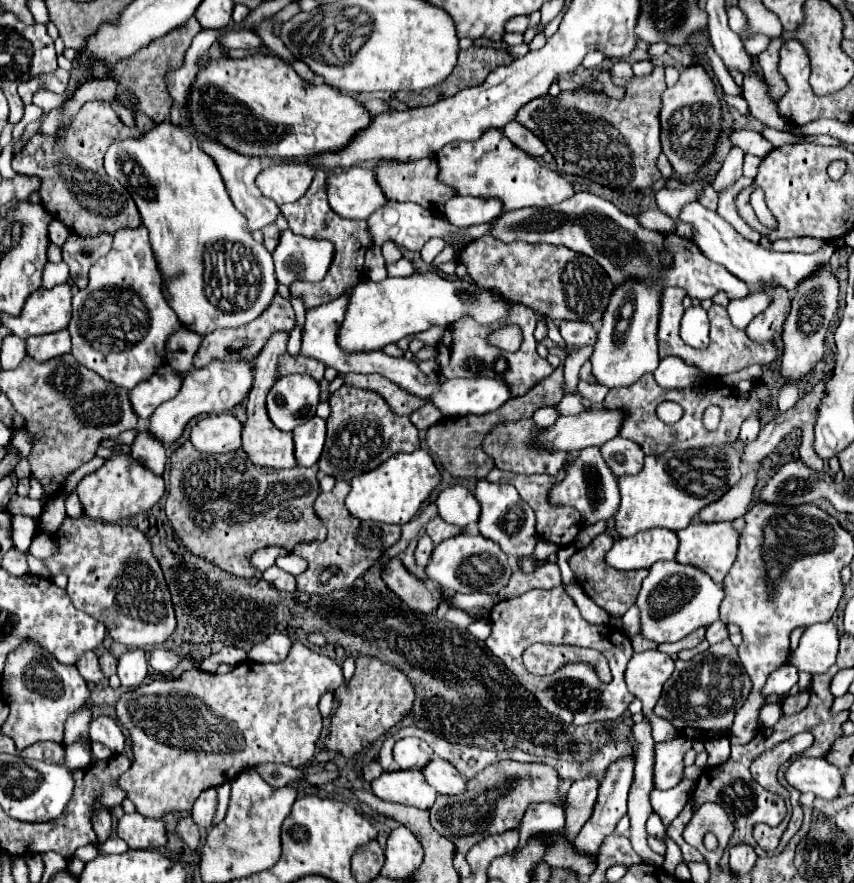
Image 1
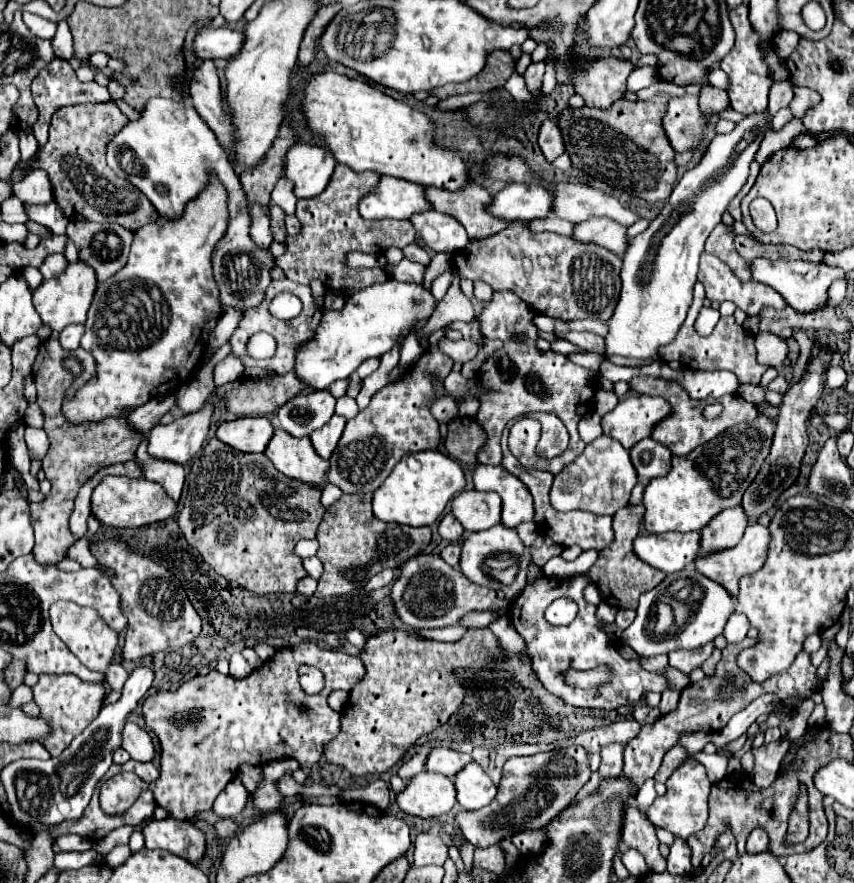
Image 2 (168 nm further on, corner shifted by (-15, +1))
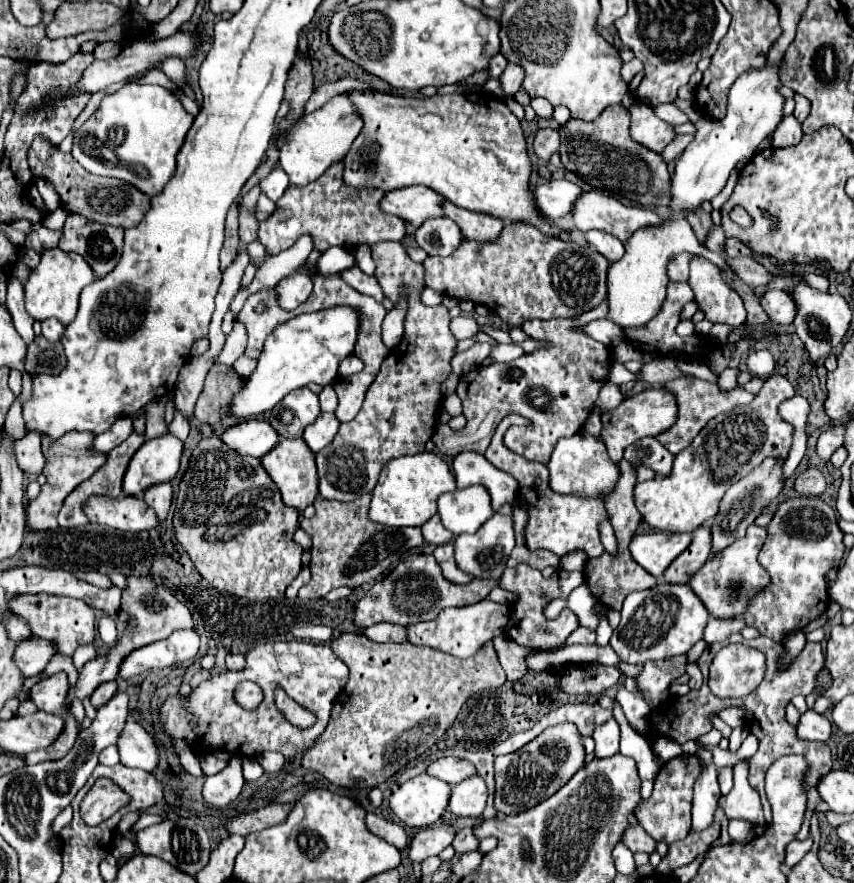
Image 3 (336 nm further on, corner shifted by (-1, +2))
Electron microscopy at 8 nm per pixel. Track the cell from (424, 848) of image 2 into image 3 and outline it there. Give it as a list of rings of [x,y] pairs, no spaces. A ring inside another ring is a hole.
[[[449,824],[435,826],[435,828],[423,828],[419,830],[409,846],[409,858],[413,864],[423,862],[429,856],[437,856],[443,852],[455,838],[455,830]]]

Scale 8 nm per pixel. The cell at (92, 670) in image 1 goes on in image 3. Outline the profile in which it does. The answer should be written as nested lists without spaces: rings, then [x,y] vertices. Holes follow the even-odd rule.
[[[35,594],[35,596],[23,596],[13,600],[13,610],[23,614],[23,618],[31,624],[33,636],[49,640],[57,646],[59,654],[73,656],[75,650],[83,644],[93,644],[97,636],[97,616],[93,608],[89,608],[85,602],[69,598],[69,596],[49,596],[49,594]]]

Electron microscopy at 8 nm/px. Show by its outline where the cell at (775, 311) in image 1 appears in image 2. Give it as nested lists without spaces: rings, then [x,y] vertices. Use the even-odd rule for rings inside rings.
[[[759,333],[755,337],[755,347],[757,347],[757,359],[761,365],[775,367],[779,369],[787,357],[787,343],[785,339],[773,335],[773,333]]]

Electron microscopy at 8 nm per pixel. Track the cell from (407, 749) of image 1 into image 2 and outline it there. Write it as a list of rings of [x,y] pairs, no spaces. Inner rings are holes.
[[[433,749],[425,767],[427,767],[427,771],[453,777],[457,771],[463,769],[463,765],[467,765],[471,761],[473,759],[469,755],[457,753],[453,749]]]

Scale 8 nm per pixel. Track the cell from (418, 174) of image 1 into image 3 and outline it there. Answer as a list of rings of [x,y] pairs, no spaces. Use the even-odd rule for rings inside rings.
[[[443,202],[443,212],[447,218],[451,218],[461,234],[467,240],[477,240],[477,242],[493,242],[497,238],[499,230],[503,228],[503,220],[491,216],[491,214],[475,214],[471,210],[459,208],[451,202]]]

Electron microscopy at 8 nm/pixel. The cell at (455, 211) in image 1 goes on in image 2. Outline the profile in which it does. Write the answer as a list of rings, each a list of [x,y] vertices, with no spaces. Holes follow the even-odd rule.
[[[513,183],[493,197],[489,211],[509,223],[515,219],[533,221],[553,213],[553,193],[535,183]]]

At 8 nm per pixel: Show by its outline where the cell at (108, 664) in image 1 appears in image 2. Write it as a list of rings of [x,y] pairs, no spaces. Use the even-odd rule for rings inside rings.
[[[113,661],[105,675],[107,675],[107,683],[109,683],[111,691],[119,691],[125,685],[127,677],[129,677],[129,673],[123,669],[123,665],[119,661]]]

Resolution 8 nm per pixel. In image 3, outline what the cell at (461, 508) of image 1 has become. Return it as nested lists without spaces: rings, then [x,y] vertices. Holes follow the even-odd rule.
[[[471,486],[463,490],[457,488],[449,494],[441,494],[437,506],[443,526],[455,536],[461,532],[475,534],[479,526],[493,516],[489,492],[483,486]]]

